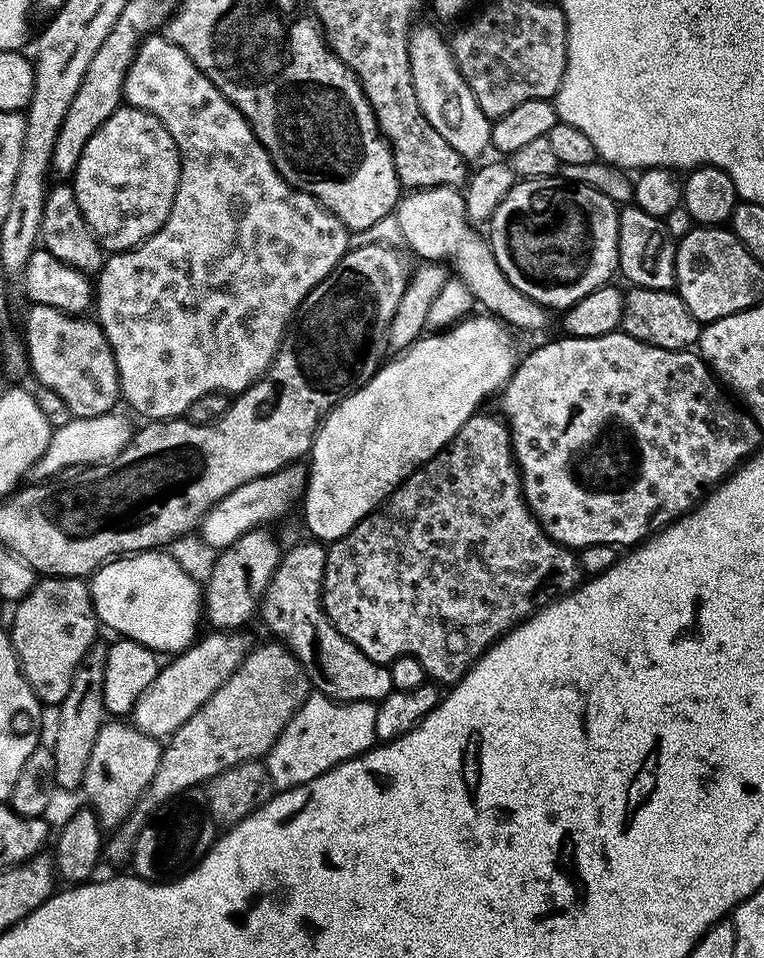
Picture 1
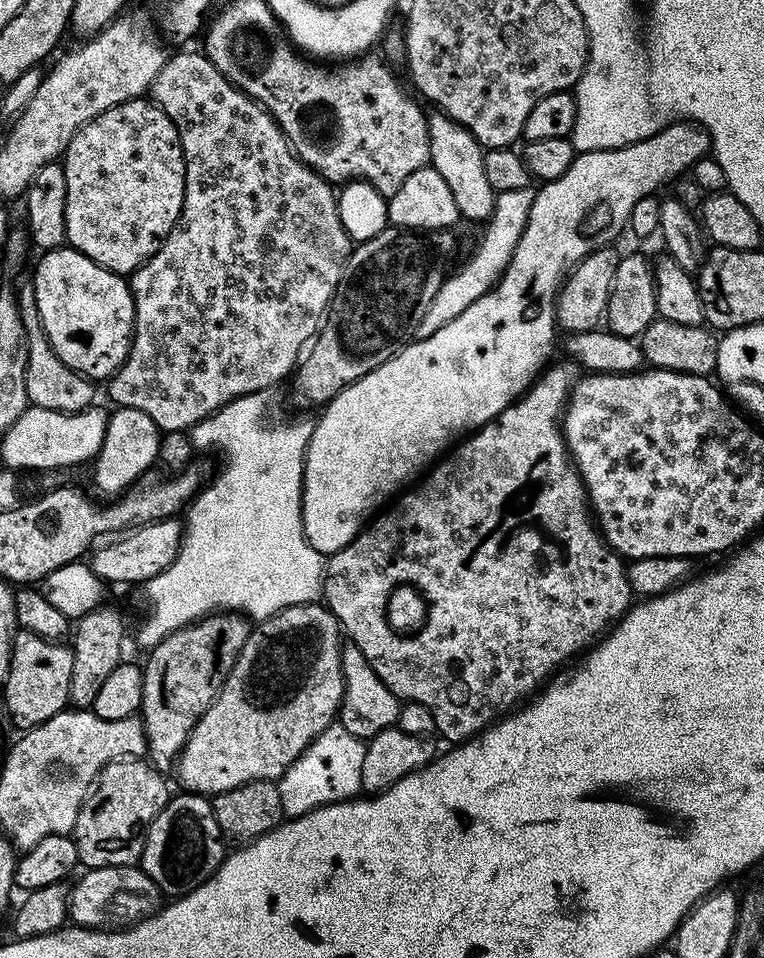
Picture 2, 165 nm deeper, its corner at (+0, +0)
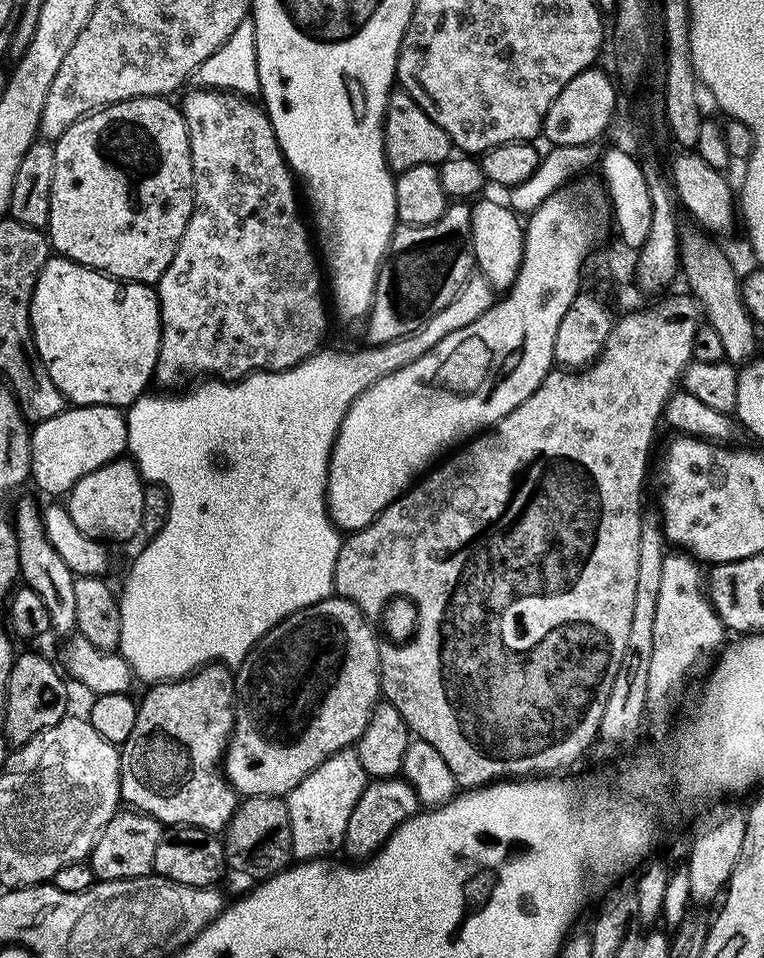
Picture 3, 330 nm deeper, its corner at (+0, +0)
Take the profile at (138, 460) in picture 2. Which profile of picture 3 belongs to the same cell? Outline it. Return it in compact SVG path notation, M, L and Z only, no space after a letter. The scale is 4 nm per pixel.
M130 458L112 460L106 466L100 467L90 474L86 474L72 487L66 498L66 507L74 526L86 534L104 542L110 540L128 540L132 536L138 536L141 531L143 499L145 497L145 483L136 468L136 464Z

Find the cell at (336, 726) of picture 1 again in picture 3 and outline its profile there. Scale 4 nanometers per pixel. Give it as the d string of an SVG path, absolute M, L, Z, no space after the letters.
M345 750L326 758L286 799L290 810L290 834L292 835L292 854L297 861L328 858L341 847L346 834L346 822L350 822L350 810L362 794L366 777L362 762L358 762L355 751Z

